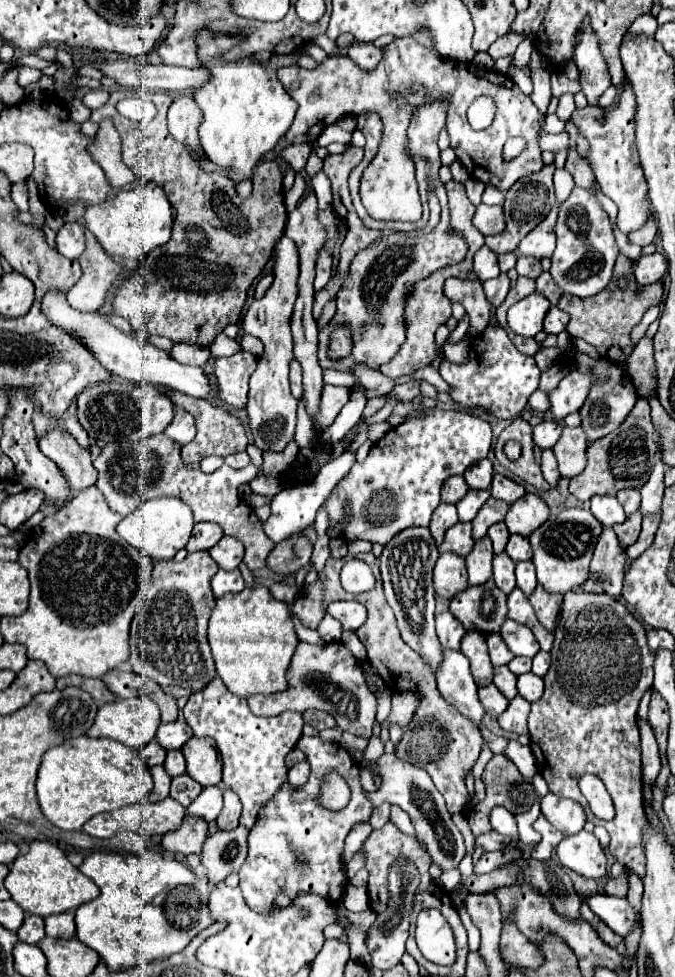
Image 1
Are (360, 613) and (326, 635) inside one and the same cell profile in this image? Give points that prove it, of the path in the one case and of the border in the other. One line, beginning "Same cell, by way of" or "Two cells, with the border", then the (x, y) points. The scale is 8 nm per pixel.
Two cells, with the border (327, 611), (328, 614), (331, 614), (336, 620), (338, 620), (338, 622), (340, 622), (340, 624), (342, 624), (343, 631)

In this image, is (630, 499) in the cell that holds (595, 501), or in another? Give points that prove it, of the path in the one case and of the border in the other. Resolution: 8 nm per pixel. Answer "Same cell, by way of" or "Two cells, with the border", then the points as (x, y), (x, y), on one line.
Two cells, with the border (616, 497), (618, 499), (618, 502), (620, 502), (620, 504), (623, 506), (623, 509), (625, 510), (625, 513), (627, 515)

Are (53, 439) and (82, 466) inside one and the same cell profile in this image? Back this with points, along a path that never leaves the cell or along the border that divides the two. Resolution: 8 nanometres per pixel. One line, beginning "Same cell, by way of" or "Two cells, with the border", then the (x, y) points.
Same cell, by way of (65, 456)

